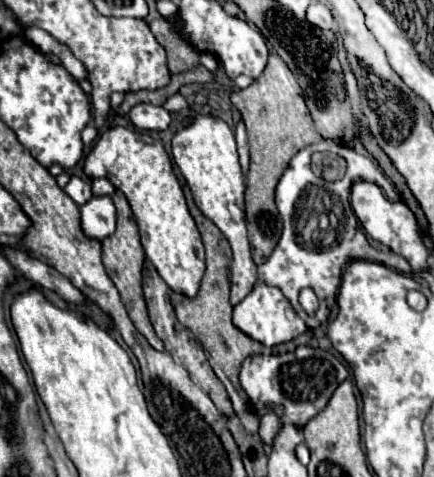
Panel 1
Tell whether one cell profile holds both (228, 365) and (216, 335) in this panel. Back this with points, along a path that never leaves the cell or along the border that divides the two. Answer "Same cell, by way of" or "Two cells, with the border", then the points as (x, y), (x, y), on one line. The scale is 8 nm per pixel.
Same cell, by way of (221, 350)

